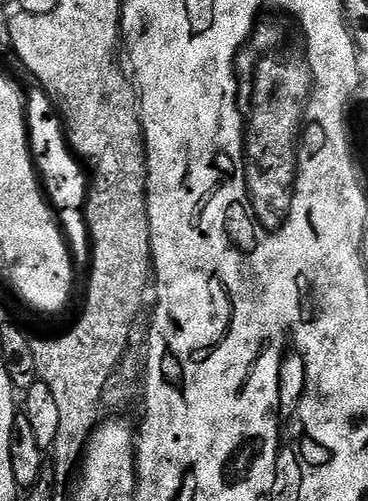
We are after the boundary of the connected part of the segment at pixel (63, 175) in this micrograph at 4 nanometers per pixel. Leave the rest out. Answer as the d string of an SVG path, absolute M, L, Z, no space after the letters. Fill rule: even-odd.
M32 85L32 88L26 91L26 122L34 166L42 180L43 190L58 216L63 234L71 237L79 230L80 232L87 230L88 220L84 217L85 168L78 162L77 156L68 145L63 122L53 107L52 100L38 85Z

